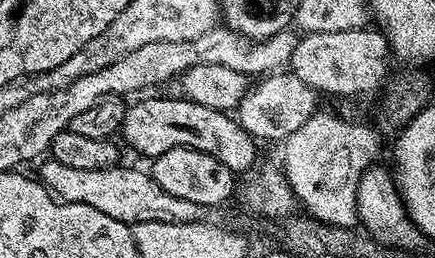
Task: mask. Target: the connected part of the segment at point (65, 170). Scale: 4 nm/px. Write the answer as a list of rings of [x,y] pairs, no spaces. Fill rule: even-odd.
[[[52,158],[40,161],[41,174],[39,180],[58,200],[66,204],[86,204],[95,206],[95,210],[103,210],[119,222],[130,226],[143,222],[205,222],[210,219],[210,209],[199,202],[190,202],[187,198],[175,198],[175,194],[167,194],[159,182],[155,182],[148,171],[141,168],[100,168],[99,170],[71,170],[71,166],[63,166],[63,162]]]

